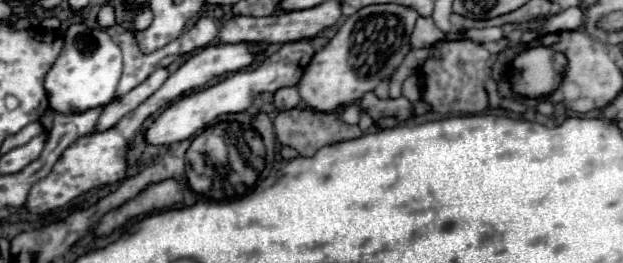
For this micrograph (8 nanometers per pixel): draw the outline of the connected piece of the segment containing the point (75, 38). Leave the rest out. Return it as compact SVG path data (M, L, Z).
M73 24L65 34L65 48L61 56L45 76L45 90L49 94L53 112L75 114L107 106L115 98L121 72L121 50L111 40L111 36L105 30L87 28L85 24Z

